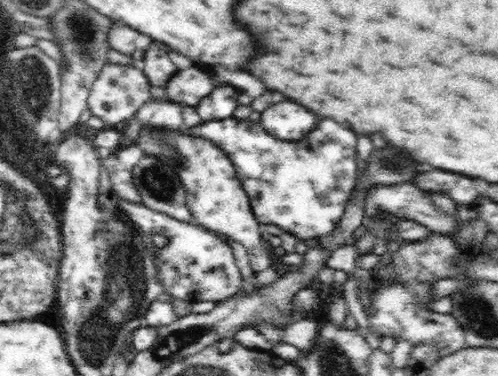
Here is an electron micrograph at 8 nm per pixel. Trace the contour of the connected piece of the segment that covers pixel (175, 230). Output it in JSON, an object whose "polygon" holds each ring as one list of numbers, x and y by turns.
{"polygon":[[114,194,113,200,117,203,116,209,123,213,140,232,160,233,168,239,168,244,158,255,158,275,165,293,173,299,184,299,191,304,203,301,216,303,236,296,242,291,244,279,240,274,240,267,236,266,236,256,232,252,232,246,218,234,196,224,173,219,144,205,122,201]]}

